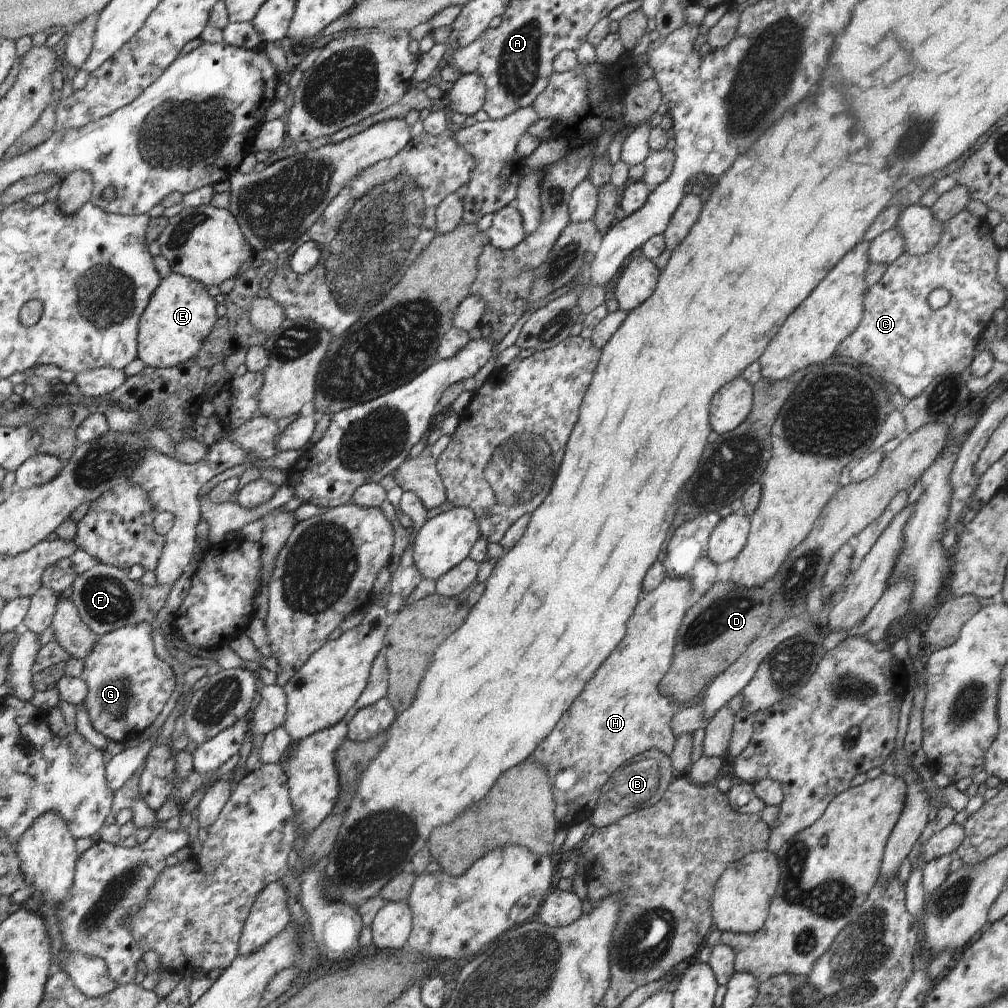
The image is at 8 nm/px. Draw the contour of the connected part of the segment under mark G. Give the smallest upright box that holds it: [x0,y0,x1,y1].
[81,622,176,743]

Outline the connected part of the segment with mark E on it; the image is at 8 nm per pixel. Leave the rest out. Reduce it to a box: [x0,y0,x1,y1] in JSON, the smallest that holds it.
[137,273,219,369]

